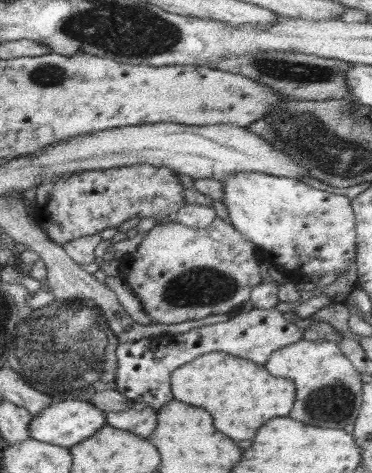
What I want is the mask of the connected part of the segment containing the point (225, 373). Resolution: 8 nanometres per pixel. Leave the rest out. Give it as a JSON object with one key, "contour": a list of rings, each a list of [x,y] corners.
{"contour":[[[212,351],[178,367],[171,374],[171,392],[182,403],[210,412],[214,428],[230,439],[252,439],[256,429],[272,417],[286,417],[295,400],[291,379],[274,377],[264,365],[234,355]]]}

